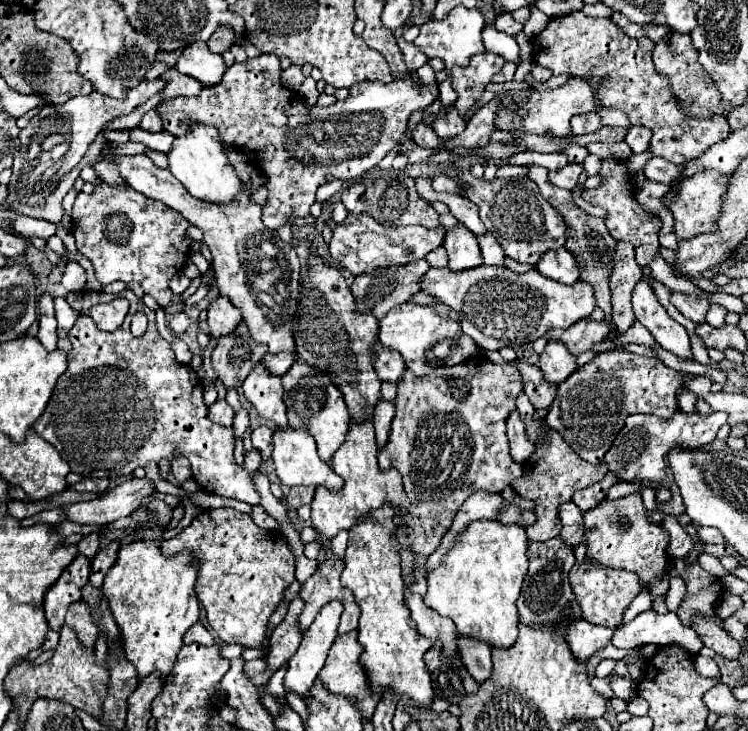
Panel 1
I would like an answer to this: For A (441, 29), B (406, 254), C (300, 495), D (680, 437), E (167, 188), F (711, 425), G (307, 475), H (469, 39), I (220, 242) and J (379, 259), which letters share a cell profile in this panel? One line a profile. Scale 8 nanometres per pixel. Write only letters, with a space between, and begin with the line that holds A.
A H
B J
C
D F
E I
G

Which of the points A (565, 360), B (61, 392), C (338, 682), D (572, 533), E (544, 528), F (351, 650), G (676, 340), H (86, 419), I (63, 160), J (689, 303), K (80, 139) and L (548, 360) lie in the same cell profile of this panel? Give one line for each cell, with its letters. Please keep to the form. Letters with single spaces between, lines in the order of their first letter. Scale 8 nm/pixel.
A L
B H
C F
D
E
G
I K
J

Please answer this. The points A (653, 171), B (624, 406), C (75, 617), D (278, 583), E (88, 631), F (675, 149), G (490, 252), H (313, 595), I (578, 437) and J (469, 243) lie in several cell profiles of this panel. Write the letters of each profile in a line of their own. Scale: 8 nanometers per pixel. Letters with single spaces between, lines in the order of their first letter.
A
B I
C E
D
F
G
H
J

